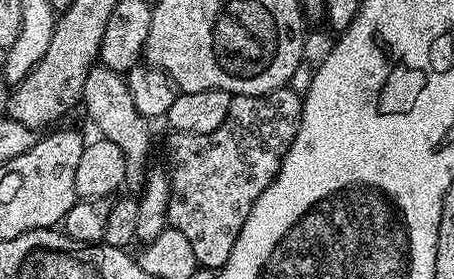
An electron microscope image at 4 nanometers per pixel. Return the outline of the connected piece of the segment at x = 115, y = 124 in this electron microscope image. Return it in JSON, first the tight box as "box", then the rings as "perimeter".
{"box":[81,64,153,190],"perimeter":[[[94,64],[87,74],[87,82],[83,82],[81,104],[89,115],[90,122],[101,131],[98,133],[104,139],[115,142],[119,150],[123,150],[125,184],[133,187],[133,190],[140,190],[145,185],[145,174],[151,167],[149,147],[153,144],[153,136],[149,133],[150,121],[143,114],[139,114],[139,110],[135,110],[128,79],[122,73],[111,70],[106,64]]]}

